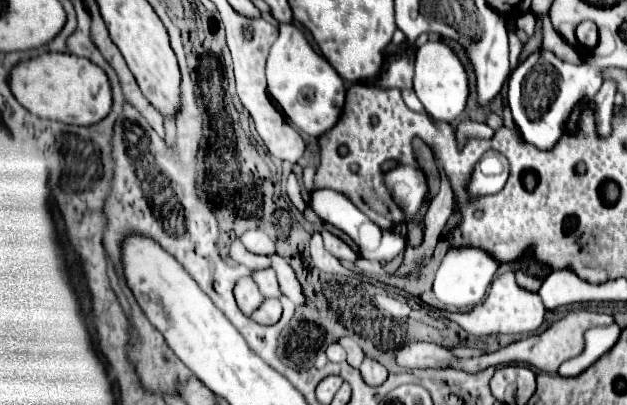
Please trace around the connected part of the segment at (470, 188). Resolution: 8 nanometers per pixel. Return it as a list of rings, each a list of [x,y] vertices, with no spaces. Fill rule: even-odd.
[[[489,150],[483,154],[467,182],[467,194],[471,200],[499,192],[509,176],[509,163],[499,152]]]

